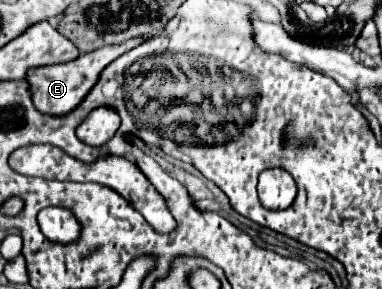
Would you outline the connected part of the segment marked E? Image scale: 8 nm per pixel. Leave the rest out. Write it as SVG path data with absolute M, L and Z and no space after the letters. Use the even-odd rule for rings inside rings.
M135 36L135 38L125 40L121 44L109 44L109 46L103 46L99 50L85 52L79 58L65 62L65 64L31 68L31 72L27 72L27 76L25 76L25 80L29 82L31 96L35 96L35 108L41 110L43 114L55 114L55 116L63 116L63 114L71 112L71 108L75 108L79 104L79 100L83 100L83 96L87 96L87 92L95 86L101 70L107 64L111 64L117 56L121 56L121 54L133 50L135 46L143 44L145 40L147 40L147 36Z

